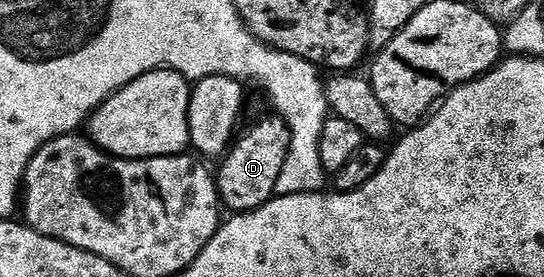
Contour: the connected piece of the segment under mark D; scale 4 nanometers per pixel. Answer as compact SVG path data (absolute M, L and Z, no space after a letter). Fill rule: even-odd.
M276 118L265 119L262 123L255 124L242 137L241 144L239 139L236 146L224 156L225 164L219 169L216 168L217 193L221 197L222 204L230 212L253 211L274 198L279 173L283 173L283 161L287 161L287 153L293 140L293 134L290 133L284 118Z

